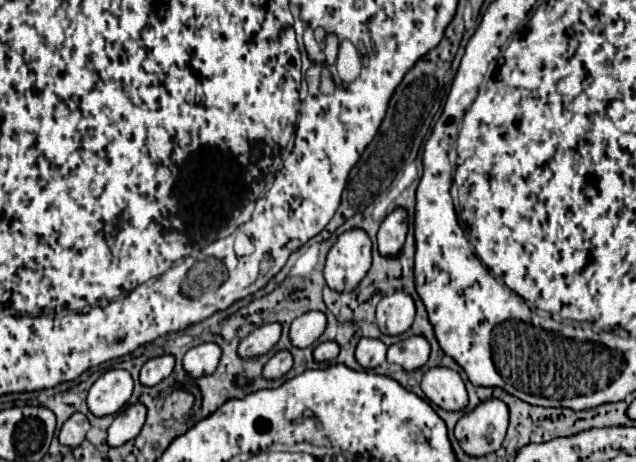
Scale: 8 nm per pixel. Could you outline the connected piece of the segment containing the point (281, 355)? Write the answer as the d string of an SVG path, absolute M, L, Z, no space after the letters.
M279 350L263 368L263 378L265 380L277 380L285 376L293 366L293 356L287 350Z

